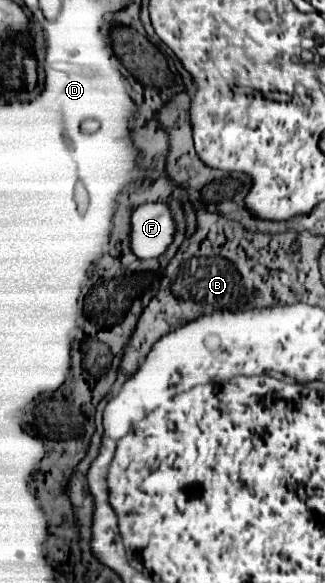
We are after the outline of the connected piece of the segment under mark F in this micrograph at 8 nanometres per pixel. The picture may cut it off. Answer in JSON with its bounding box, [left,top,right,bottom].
[129,202,175,258]

